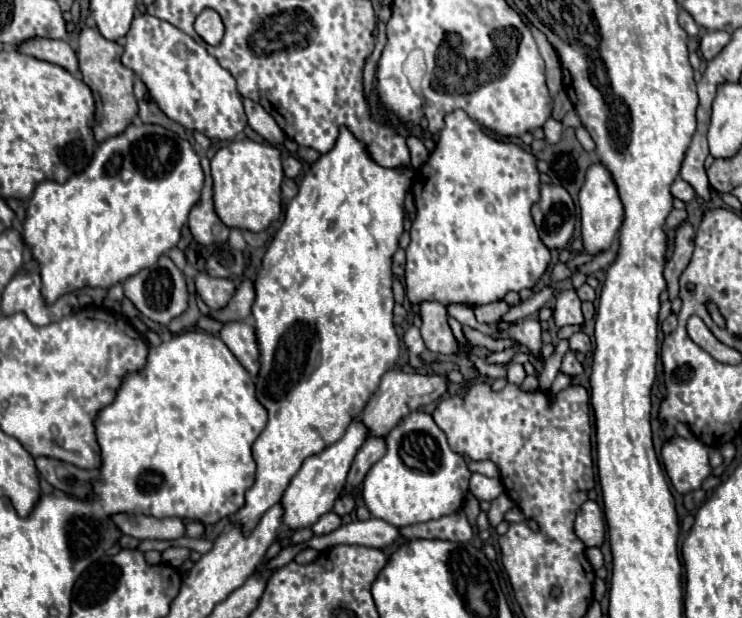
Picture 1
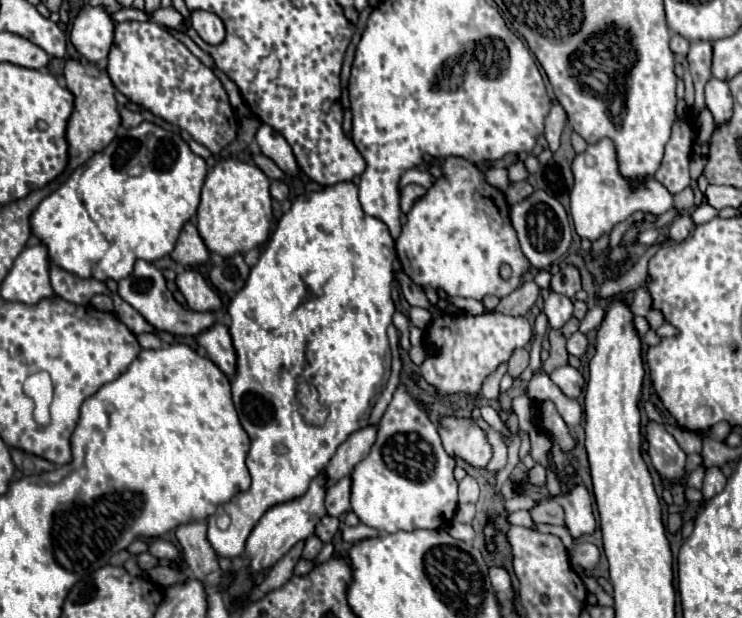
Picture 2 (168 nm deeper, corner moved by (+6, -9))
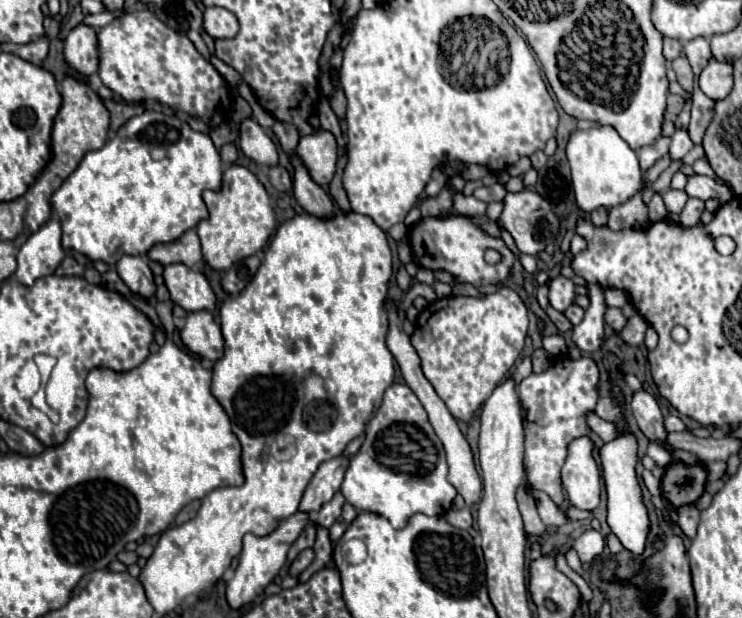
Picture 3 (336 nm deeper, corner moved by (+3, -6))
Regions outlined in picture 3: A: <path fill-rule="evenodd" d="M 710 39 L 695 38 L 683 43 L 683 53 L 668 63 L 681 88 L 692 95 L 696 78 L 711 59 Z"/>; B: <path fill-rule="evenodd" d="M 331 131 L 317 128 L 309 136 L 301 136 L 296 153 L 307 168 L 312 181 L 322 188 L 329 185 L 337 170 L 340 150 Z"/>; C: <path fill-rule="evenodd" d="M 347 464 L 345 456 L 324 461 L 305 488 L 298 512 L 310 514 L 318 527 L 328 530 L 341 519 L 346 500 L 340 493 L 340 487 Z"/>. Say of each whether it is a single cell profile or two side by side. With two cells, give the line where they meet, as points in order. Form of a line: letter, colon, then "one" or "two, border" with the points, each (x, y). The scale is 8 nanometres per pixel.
A: two, border (683, 53), (690, 66), (695, 78)
B: one
C: two, border (339, 492), (324, 503), (311, 515)

